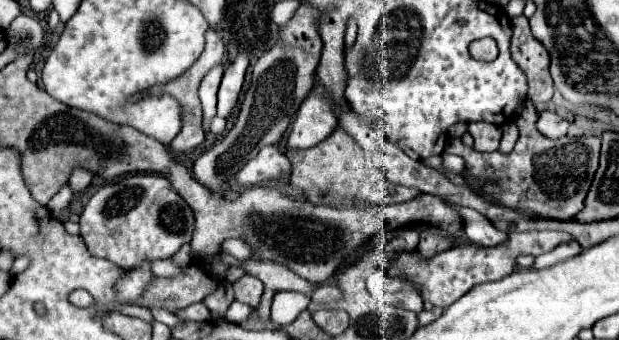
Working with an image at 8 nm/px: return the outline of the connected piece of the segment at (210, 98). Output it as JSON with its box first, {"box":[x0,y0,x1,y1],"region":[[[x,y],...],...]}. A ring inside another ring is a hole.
{"box":[199,67,223,133],"region":[[[215,67],[205,75],[201,87],[199,87],[199,99],[203,103],[203,131],[209,133],[209,123],[215,117],[215,103],[217,103],[217,89],[223,75],[223,67]]]}

